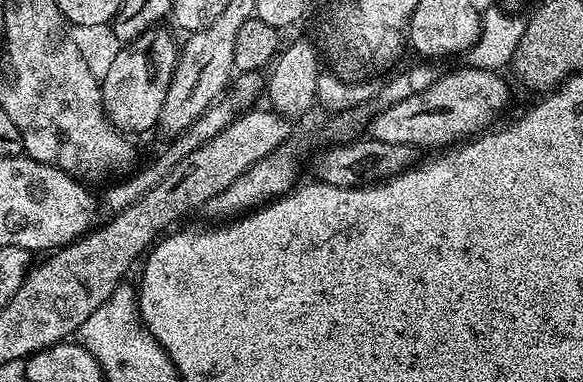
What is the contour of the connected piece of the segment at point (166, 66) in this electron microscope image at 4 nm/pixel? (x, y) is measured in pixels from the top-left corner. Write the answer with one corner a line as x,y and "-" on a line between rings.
159,25
137,35
122,45
115,61
109,66
110,75
150,75
150,83
126,83
126,87
102,87
103,109
107,118
123,133
132,131
150,131
158,127
160,109
172,81
172,73
178,64
179,48
174,47
174,39

